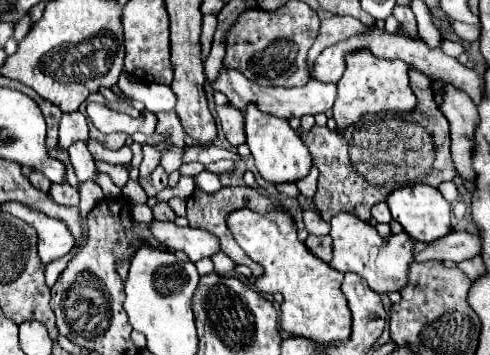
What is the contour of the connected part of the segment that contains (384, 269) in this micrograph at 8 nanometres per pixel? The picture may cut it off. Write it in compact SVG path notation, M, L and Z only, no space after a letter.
M339 212L331 218L331 232L329 236L333 238L333 260L329 266L337 272L355 272L363 276L377 294L389 294L389 292L399 292L403 286L407 286L407 272L409 264L413 262L413 244L415 240L407 236L405 232L401 234L391 234L389 238L381 238L377 230L359 220L353 214Z

